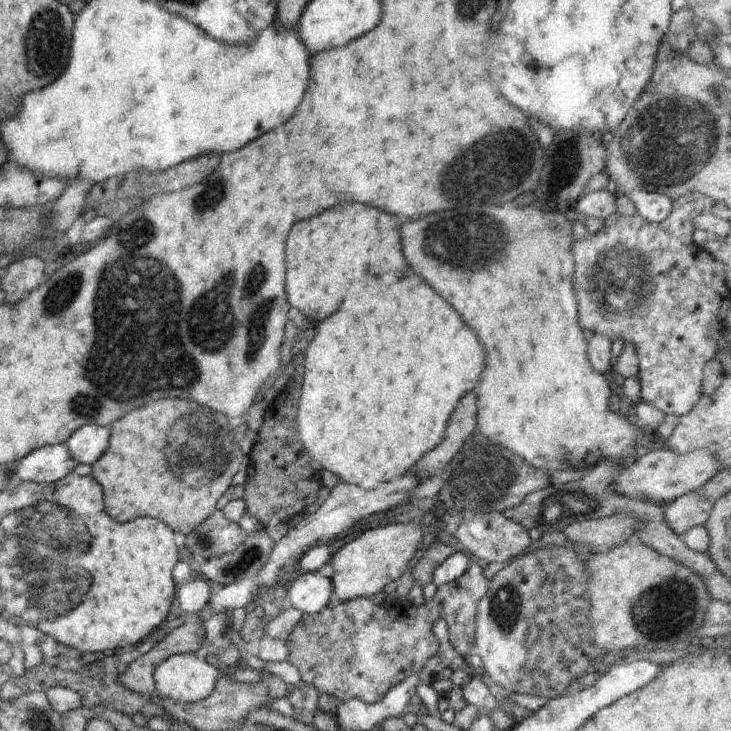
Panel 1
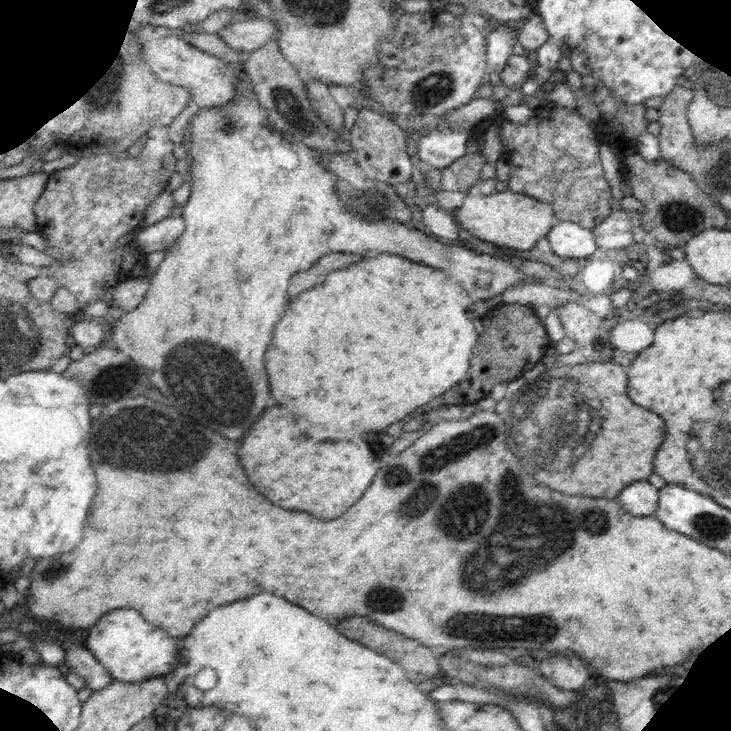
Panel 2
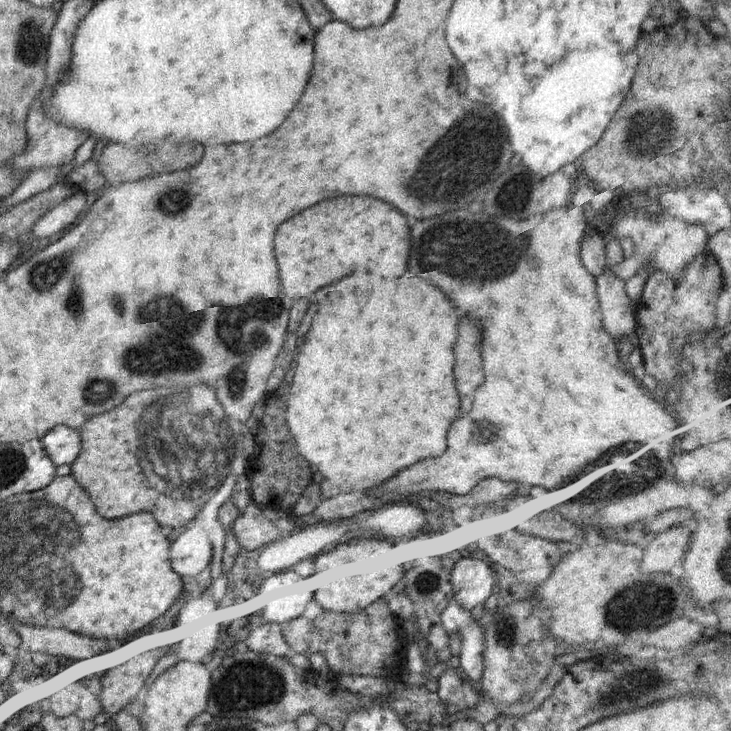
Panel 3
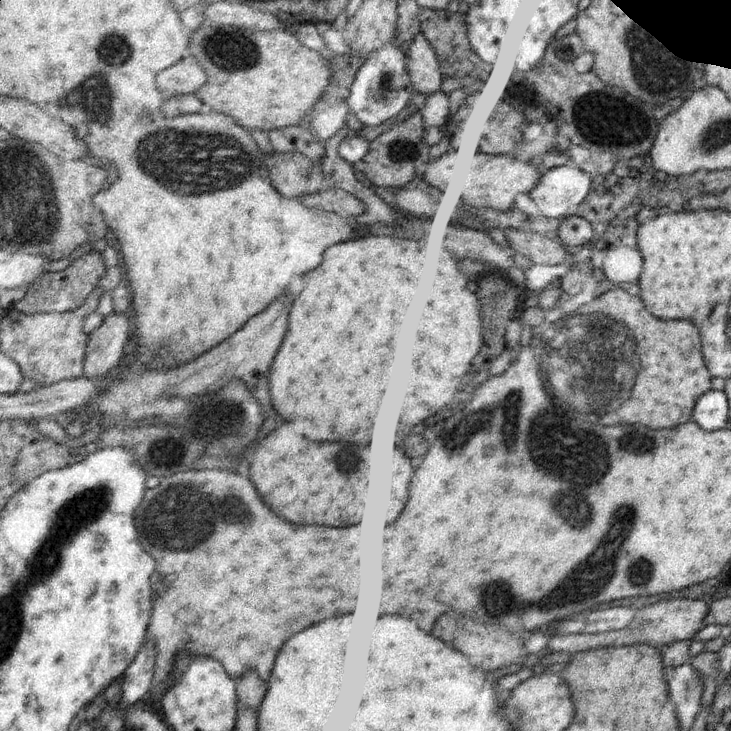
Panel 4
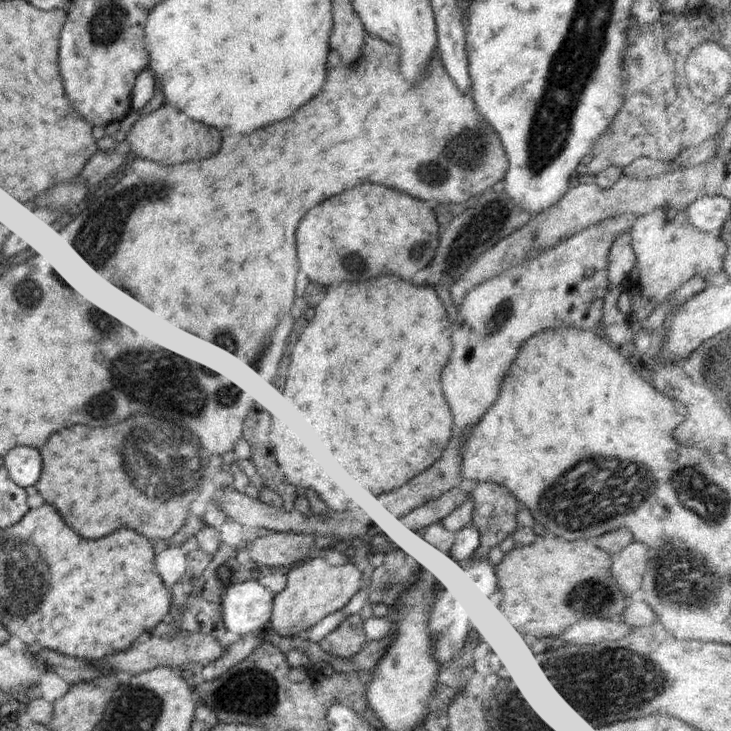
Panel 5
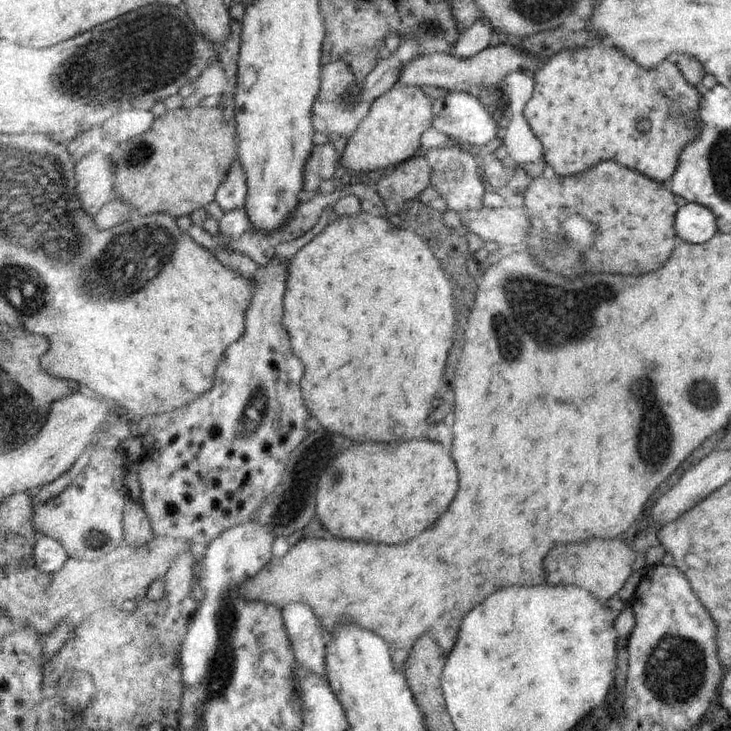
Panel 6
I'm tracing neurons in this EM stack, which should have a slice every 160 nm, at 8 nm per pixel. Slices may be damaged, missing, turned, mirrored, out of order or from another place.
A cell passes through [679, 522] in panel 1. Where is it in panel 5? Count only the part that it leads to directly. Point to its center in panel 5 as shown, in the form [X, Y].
[629, 567]

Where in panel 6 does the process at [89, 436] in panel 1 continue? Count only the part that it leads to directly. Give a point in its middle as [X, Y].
[693, 222]

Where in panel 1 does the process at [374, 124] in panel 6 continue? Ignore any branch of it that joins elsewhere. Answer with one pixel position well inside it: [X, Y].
[364, 568]

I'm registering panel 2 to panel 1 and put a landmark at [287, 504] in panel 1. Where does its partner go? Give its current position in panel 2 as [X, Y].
[516, 314]

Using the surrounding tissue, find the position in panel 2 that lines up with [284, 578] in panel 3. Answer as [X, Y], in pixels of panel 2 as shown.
[577, 260]

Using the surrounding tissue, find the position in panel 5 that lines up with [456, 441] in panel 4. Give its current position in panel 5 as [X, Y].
[272, 321]

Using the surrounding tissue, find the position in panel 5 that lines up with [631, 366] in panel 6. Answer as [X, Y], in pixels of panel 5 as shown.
[95, 335]

